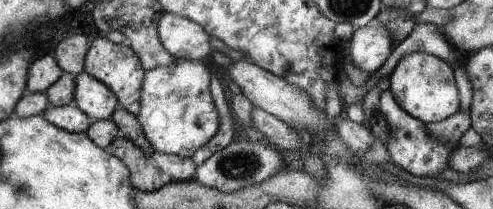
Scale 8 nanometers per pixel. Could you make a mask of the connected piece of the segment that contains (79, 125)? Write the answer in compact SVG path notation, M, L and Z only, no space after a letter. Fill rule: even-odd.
M74 104L61 107L50 105L42 115L46 120L69 133L86 133L87 128L95 123L92 117Z

